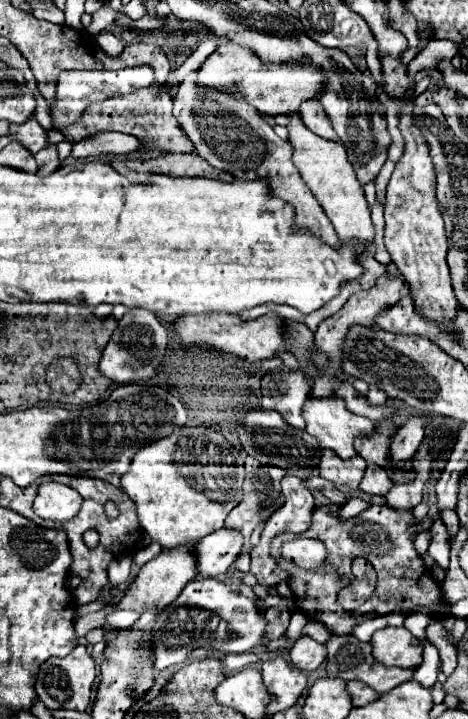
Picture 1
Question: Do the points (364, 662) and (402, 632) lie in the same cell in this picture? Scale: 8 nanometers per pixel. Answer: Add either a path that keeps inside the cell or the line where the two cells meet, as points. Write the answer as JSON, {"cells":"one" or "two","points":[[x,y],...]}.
{"cells":"two","points":[[369,642],[372,648],[372,655],[378,663],[381,663],[386,667],[398,666],[405,668],[415,668]]}

